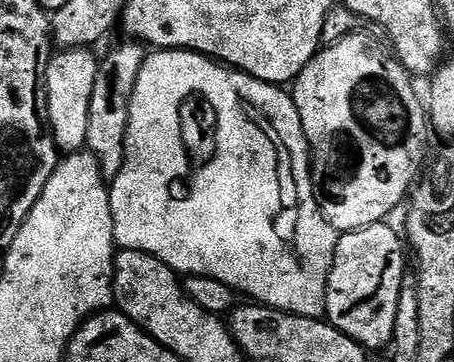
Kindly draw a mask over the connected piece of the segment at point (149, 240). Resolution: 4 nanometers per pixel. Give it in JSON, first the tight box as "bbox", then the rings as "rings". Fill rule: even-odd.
{"bbox":[109,50,339,317],"rings":[[[154,50],[147,55],[146,61],[142,63],[140,70],[140,78],[136,78],[136,90],[132,94],[132,106],[130,107],[130,125],[126,131],[126,143],[132,146],[138,152],[142,152],[146,148],[146,143],[153,136],[158,136],[158,168],[133,168],[127,166],[120,170],[120,174],[109,185],[110,205],[112,206],[112,222],[114,223],[114,242],[119,249],[127,248],[128,250],[136,250],[144,254],[152,254],[160,262],[167,264],[173,272],[181,274],[183,277],[188,276],[207,276],[208,278],[216,278],[222,280],[229,288],[233,288],[235,293],[242,292],[251,301],[257,302],[267,308],[279,308],[281,312],[288,312],[295,316],[313,316],[321,317],[326,310],[326,283],[330,277],[330,271],[334,265],[334,251],[338,245],[339,233],[326,220],[321,208],[318,207],[318,198],[314,195],[314,178],[310,171],[310,147],[306,141],[304,134],[304,126],[300,122],[300,114],[294,105],[293,95],[285,87],[277,84],[269,84],[263,80],[258,80],[254,76],[250,76],[247,72],[239,72],[236,68],[231,68],[209,56],[203,56],[200,52],[188,52],[185,50]]]}

